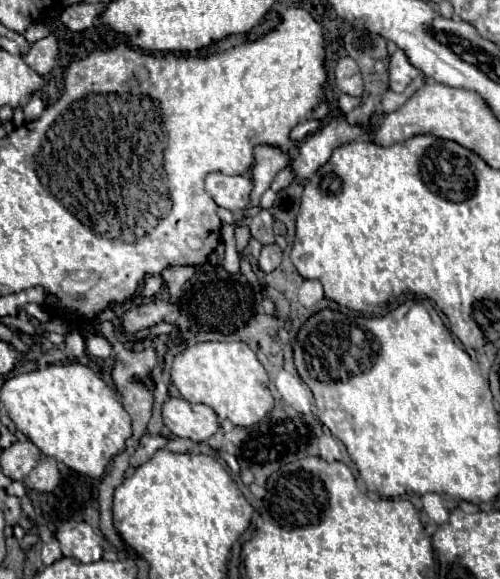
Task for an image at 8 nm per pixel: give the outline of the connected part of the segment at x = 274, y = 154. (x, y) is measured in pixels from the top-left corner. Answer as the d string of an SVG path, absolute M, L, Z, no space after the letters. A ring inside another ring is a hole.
M256 146L254 148L254 168L252 168L252 194L246 208L258 206L260 196L270 188L274 176L290 166L290 156L276 146Z

